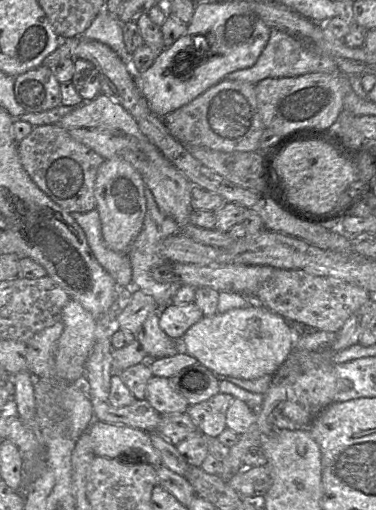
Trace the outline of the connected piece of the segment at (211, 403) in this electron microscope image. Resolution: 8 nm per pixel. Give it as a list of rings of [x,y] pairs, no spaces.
[[[218,393],[198,404],[189,405],[186,413],[198,430],[207,437],[217,438],[226,428],[226,413],[235,397]]]

